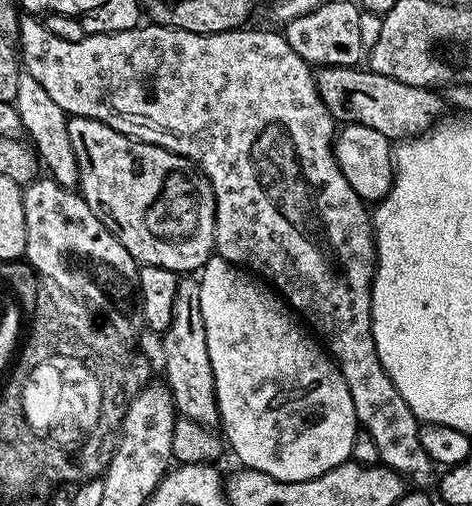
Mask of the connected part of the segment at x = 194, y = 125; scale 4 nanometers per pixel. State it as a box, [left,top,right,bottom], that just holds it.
[19,16,435,488]

